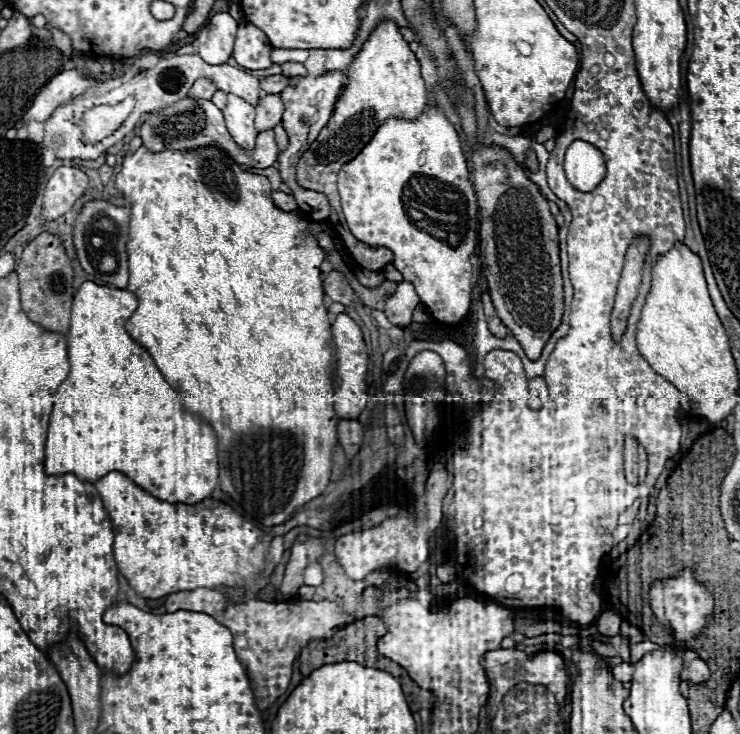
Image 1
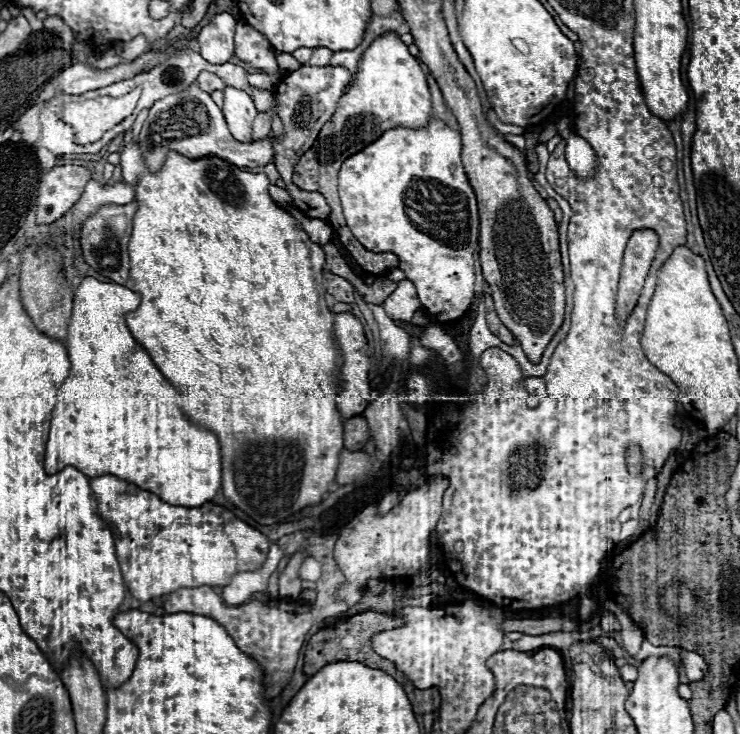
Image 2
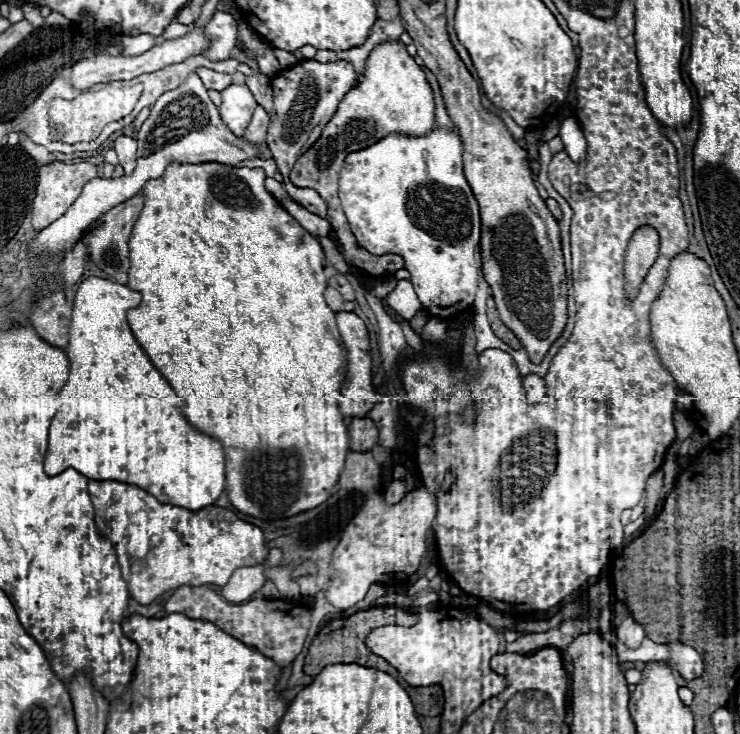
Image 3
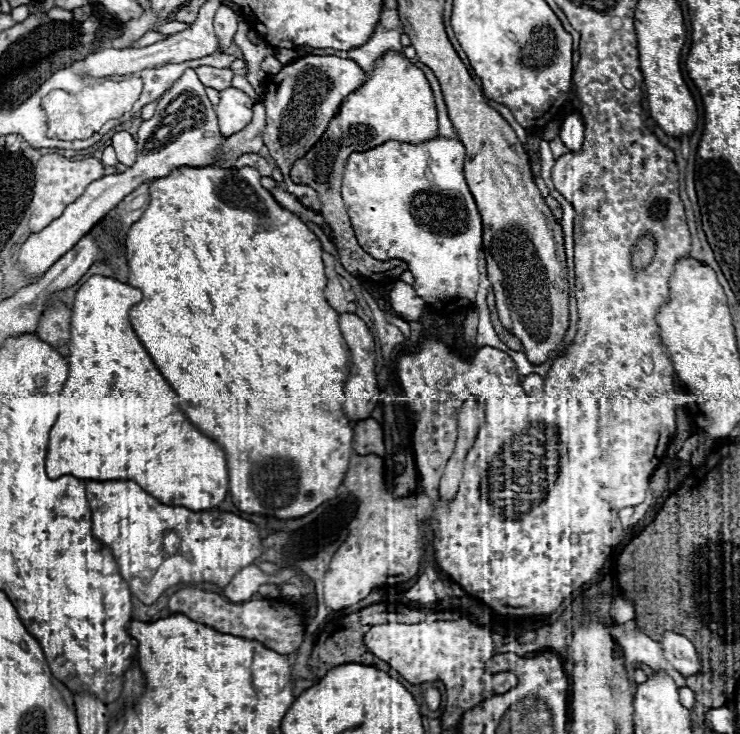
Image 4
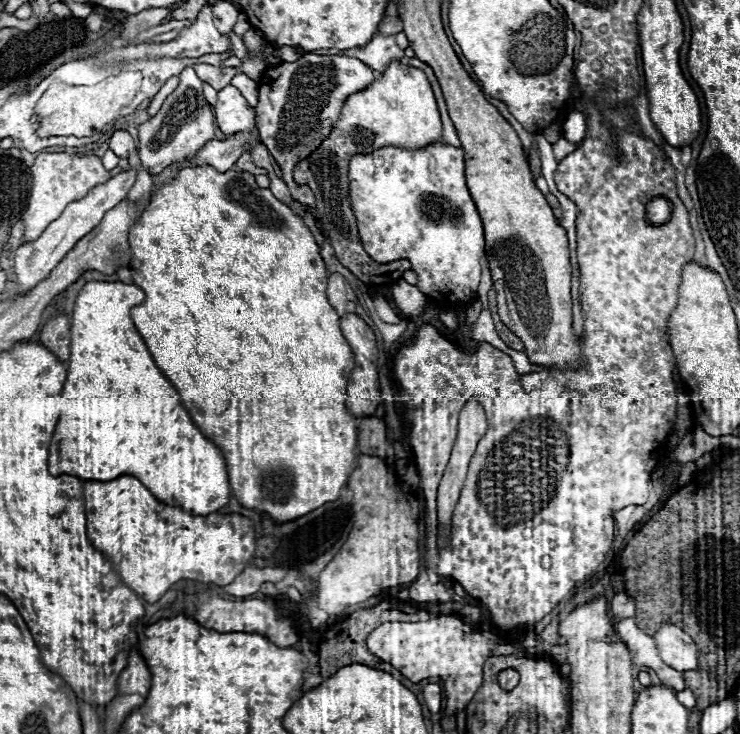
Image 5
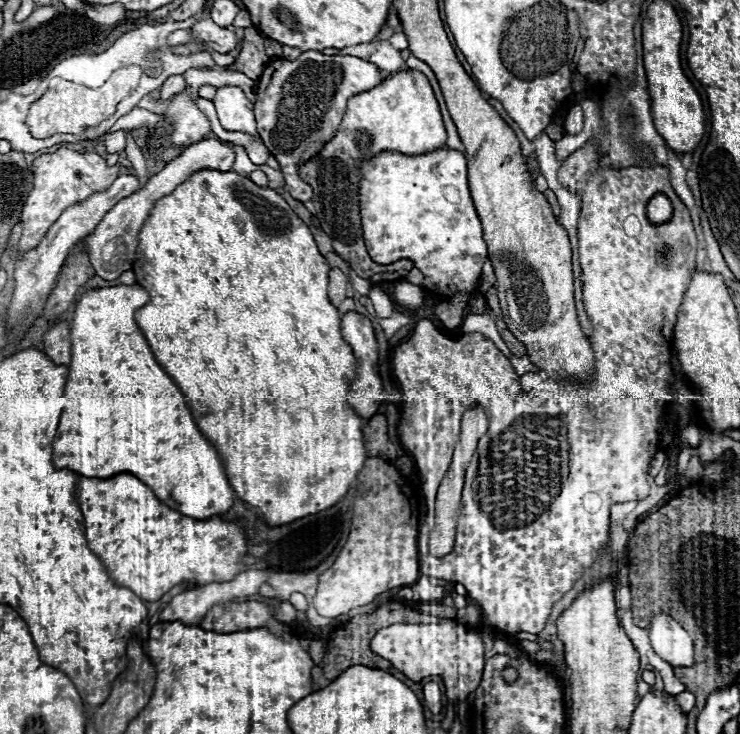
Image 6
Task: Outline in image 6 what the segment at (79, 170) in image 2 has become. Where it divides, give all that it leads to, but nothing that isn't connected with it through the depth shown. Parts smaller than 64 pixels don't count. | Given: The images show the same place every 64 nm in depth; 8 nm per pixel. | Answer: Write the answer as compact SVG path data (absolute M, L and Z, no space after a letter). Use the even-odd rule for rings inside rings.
M60 148L54 154L42 154L34 160L34 188L28 194L24 202L24 210L20 216L22 224L22 238L20 238L20 252L26 252L34 248L40 238L44 238L44 232L56 222L56 218L72 204L86 200L90 194L98 190L106 190L116 178L118 178L118 168L116 166L106 166L106 160L98 156L96 152L76 152L68 148Z

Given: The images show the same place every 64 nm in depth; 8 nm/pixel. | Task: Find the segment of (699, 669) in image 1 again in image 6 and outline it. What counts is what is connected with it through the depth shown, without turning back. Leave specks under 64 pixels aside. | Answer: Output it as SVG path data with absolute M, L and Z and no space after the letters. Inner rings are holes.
M654 616L650 628L650 642L656 654L674 668L694 666L694 644L690 634L670 616Z

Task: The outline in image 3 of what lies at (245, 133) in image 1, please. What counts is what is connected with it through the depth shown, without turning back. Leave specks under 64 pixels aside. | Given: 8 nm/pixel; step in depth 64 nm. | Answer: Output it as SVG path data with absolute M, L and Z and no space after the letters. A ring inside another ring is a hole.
M232 84L228 88L222 90L222 106L218 108L220 110L220 116L224 120L224 124L236 134L236 136L244 136L250 120L252 120L252 114L256 110L256 102L254 102L254 96L250 94L250 90L242 84Z

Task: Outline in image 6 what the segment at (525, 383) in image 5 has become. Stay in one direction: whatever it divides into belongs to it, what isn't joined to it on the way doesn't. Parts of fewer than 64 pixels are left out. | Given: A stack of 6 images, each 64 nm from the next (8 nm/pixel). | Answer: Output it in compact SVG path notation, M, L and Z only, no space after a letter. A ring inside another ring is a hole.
M528 372L528 374L522 374L520 382L522 382L522 390L528 392L528 390L536 388L538 384L542 384L542 378L540 378L536 372Z

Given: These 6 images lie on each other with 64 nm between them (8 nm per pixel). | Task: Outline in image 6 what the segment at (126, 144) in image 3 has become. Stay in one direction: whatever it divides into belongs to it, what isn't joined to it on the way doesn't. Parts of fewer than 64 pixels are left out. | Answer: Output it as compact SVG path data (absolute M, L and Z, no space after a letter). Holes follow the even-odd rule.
M118 130L104 134L104 146L108 152L122 152L126 148L126 132Z

